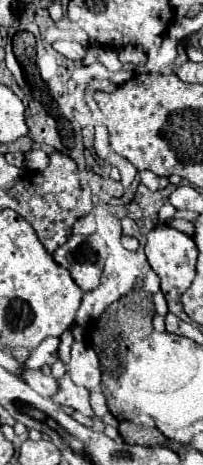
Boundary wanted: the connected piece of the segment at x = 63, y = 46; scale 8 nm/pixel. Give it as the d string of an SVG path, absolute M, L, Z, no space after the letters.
M59 39L59 41L55 41L53 45L51 45L57 53L61 53L63 57L67 57L67 59L75 59L73 63L75 63L75 67L71 69L71 73L78 67L80 64L79 59L83 57L83 47L79 45L79 43L73 43L73 41L63 41L63 39Z

